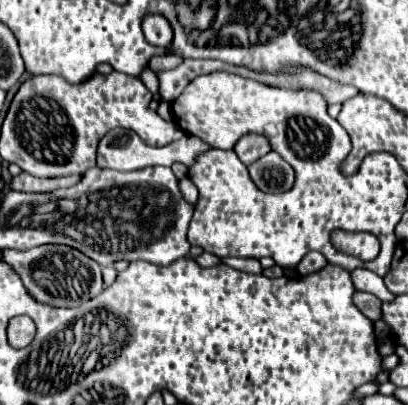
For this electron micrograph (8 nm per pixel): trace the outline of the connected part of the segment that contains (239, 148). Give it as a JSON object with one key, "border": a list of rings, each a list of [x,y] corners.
{"border":[[[249,132],[249,134],[241,136],[241,140],[235,144],[233,150],[243,164],[251,164],[257,158],[261,158],[263,154],[267,154],[271,148],[269,148],[269,140],[265,140],[265,136]]]}

